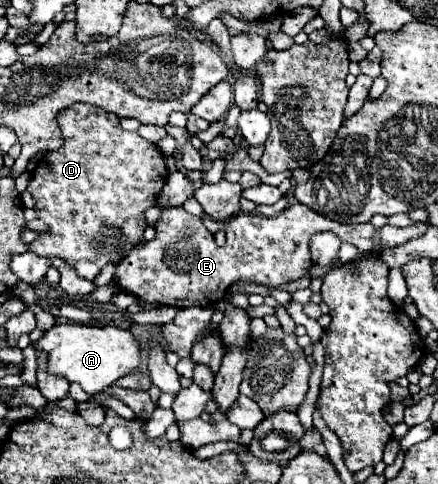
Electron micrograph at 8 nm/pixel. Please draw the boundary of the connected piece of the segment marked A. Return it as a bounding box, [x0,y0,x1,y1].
[36,323,140,397]

